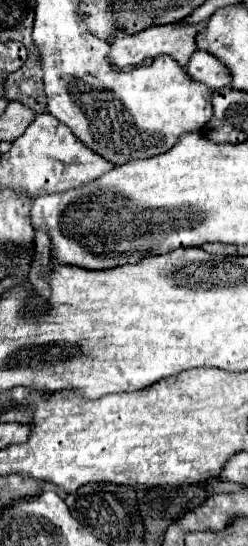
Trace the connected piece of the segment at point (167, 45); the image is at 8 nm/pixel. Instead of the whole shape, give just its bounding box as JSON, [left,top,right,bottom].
[108,24,202,68]

